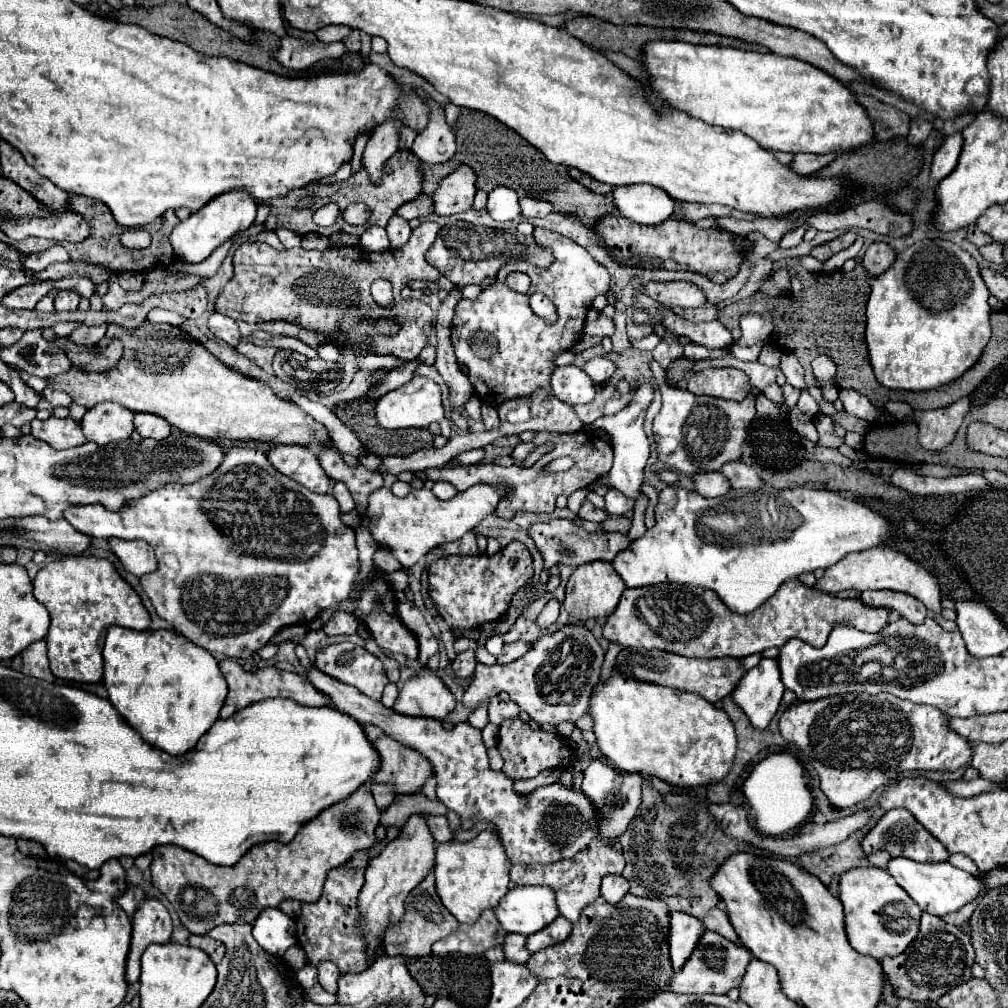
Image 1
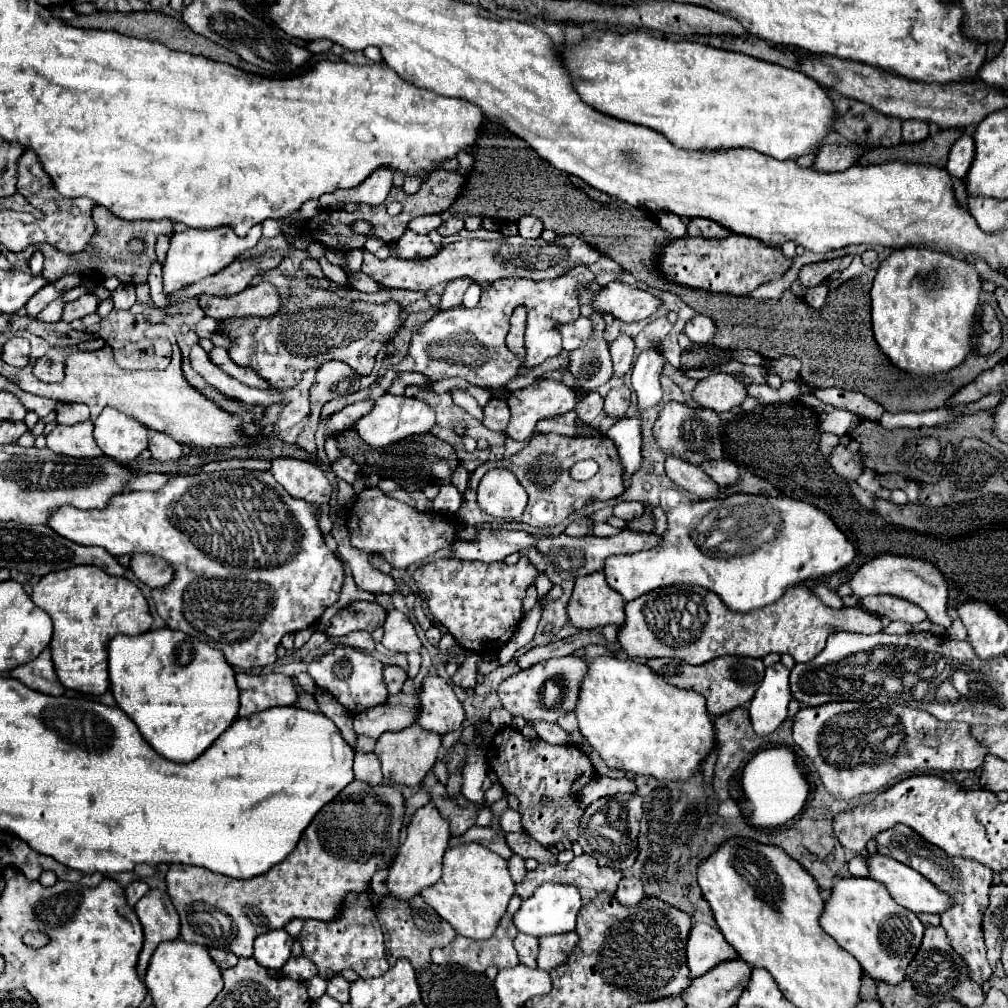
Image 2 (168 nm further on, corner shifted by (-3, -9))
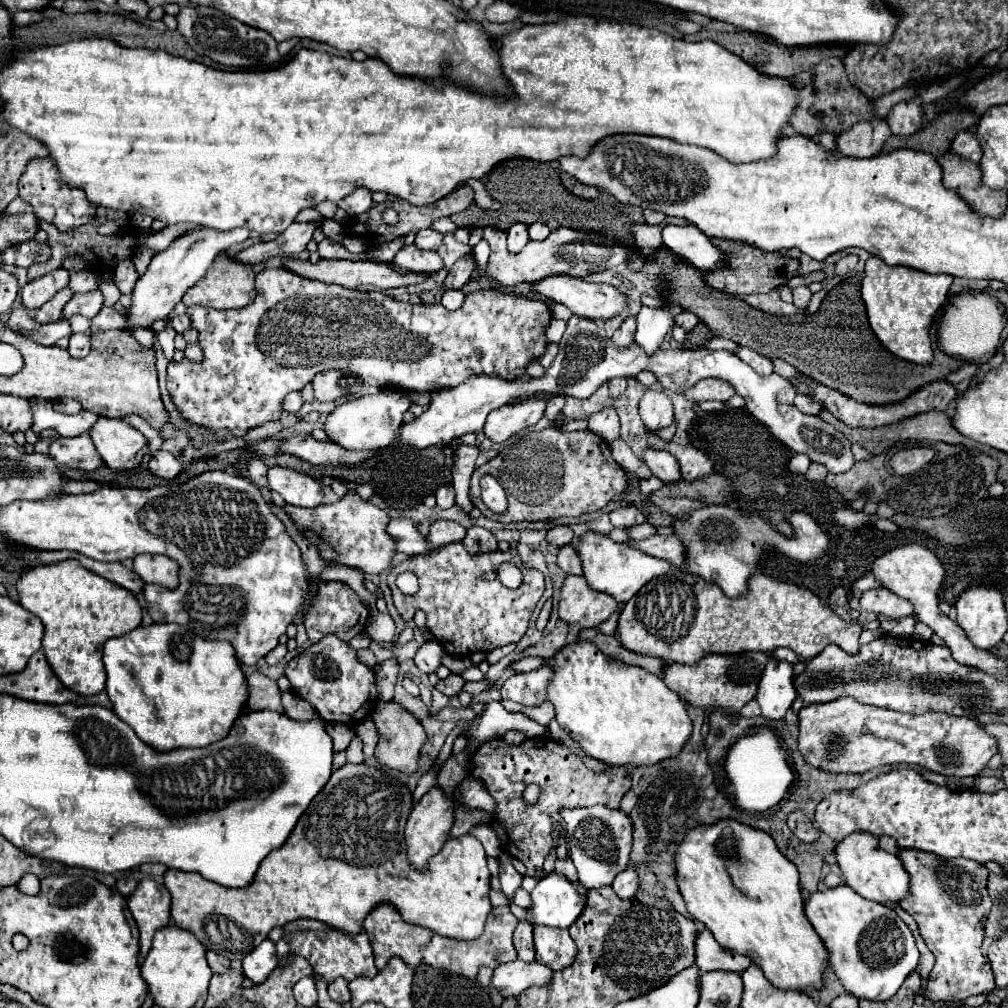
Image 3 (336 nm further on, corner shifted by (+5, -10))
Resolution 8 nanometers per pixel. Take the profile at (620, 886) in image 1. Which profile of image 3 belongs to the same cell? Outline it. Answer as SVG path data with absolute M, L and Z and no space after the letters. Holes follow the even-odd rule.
M625 869L621 871L621 875L617 875L617 879L613 881L613 891L621 897L621 899L631 899L637 889L639 889L639 881L637 881L637 873L633 869Z

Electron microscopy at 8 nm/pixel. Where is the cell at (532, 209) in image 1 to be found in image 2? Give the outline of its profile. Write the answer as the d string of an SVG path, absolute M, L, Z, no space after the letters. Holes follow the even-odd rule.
M521 216L517 220L517 226L519 226L519 236L523 236L525 240L539 238L543 232L543 222L535 216Z

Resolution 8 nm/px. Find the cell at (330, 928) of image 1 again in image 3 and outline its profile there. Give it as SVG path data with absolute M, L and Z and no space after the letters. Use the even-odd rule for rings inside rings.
M297 931L289 935L289 947L293 955L305 957L313 971L323 975L327 983L335 981L337 977L343 977L347 981L353 981L355 977L375 977L377 967L375 967L375 955L369 937L365 931L357 935L349 935L343 931Z

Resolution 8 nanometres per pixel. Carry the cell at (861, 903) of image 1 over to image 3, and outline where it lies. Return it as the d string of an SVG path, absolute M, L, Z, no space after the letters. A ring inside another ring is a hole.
M849 885L815 891L805 903L805 915L829 949L831 969L855 997L871 1001L891 999L905 977L919 965L915 937L897 911L857 895Z

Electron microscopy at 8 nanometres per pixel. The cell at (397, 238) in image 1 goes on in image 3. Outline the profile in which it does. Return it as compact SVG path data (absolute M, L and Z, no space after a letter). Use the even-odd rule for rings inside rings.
M405 245L403 249L399 249L393 263L417 273L437 273L443 267L443 261L437 251L423 251L415 245Z

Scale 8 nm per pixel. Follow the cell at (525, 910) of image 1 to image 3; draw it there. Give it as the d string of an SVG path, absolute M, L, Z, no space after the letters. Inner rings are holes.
M549 873L543 879L539 879L537 887L531 891L531 907L529 917L525 919L531 925L545 925L545 927L555 927L555 929L567 929L583 911L585 899L577 893L577 889L557 873Z

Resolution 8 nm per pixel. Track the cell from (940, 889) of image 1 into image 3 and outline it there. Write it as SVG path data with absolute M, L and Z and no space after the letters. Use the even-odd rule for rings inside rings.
M851 833L835 847L837 863L843 871L843 879L849 887L853 887L861 897L877 901L877 903L899 903L909 895L909 873L903 869L897 855L891 855L883 849L871 849L869 843L877 843L877 837L869 833Z

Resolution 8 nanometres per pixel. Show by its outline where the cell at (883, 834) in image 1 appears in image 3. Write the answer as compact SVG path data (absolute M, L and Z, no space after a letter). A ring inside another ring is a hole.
M897 849L897 857L911 875L911 897L899 905L915 917L923 941L935 955L935 967L929 973L925 993L927 999L963 1003L971 995L993 991L993 973L981 953L983 925L991 909L987 867L977 861L945 859L917 849Z

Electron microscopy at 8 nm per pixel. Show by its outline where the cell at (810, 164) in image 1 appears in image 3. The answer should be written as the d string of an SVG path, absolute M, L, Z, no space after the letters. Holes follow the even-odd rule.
M885 119L857 123L857 127L851 127L843 135L837 135L835 155L837 157L873 157L881 151L889 135L891 131Z

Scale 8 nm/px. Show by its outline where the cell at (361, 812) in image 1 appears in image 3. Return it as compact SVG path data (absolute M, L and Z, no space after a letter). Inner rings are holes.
M345 763L341 769L333 771L329 783L301 815L285 845L263 859L249 887L231 889L207 881L199 873L167 869L163 879L171 893L171 919L179 929L191 931L207 949L217 951L231 961L241 961L247 953L251 953L273 927L283 927L285 923L303 917L323 921L335 929L355 935L361 931L361 921L379 903L395 905L405 921L429 927L437 935L473 941L481 935L481 931L485 931L487 915L493 909L489 903L491 873L487 869L485 849L475 837L463 835L449 839L429 861L429 869L425 873L407 867L403 821L407 821L411 809L411 793L399 779L385 775L373 765Z

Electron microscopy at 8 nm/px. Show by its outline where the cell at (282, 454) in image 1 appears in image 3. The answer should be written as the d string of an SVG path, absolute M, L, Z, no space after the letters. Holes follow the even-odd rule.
M271 467L267 477L269 477L269 489L277 491L289 505L297 507L321 505L323 489L319 481L315 481L313 477L287 467Z

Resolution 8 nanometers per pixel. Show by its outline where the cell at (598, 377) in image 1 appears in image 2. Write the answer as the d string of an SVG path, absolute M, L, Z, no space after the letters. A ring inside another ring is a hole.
M621 334L615 342L611 342L611 356L615 364L615 374L613 378L621 378L633 364L633 354L635 354L635 344L631 336Z

